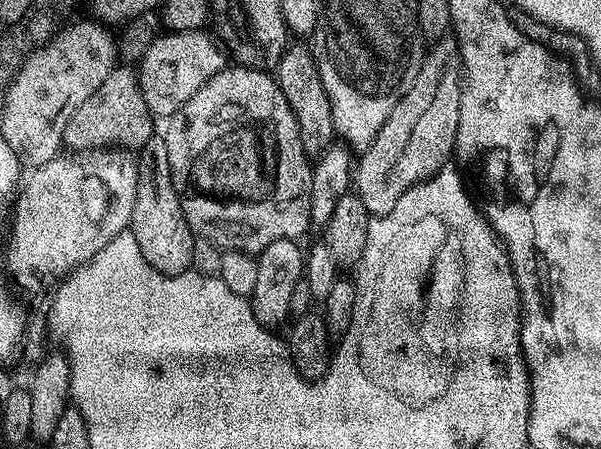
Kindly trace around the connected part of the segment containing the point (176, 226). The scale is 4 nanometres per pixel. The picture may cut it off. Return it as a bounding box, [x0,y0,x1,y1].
[128,134,196,276]

